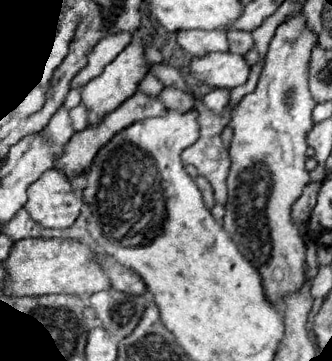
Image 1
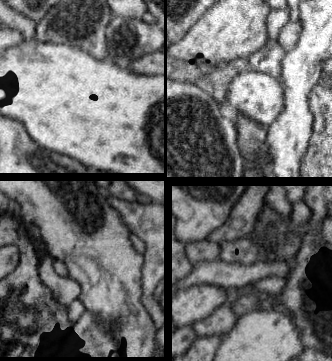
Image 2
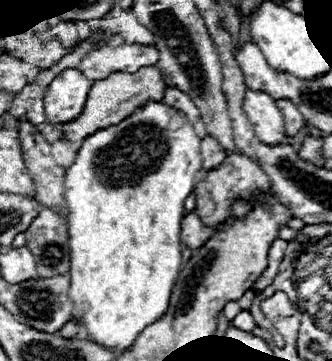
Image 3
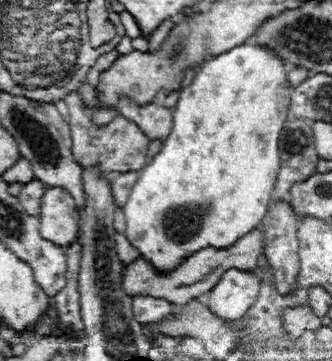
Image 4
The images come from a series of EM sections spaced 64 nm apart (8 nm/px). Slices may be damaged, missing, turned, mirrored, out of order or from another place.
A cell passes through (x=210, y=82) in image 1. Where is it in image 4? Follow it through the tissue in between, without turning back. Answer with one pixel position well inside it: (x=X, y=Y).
(x=60, y=220)

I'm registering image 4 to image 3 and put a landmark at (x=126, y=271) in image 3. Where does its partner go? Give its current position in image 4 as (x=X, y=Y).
(x=232, y=107)

